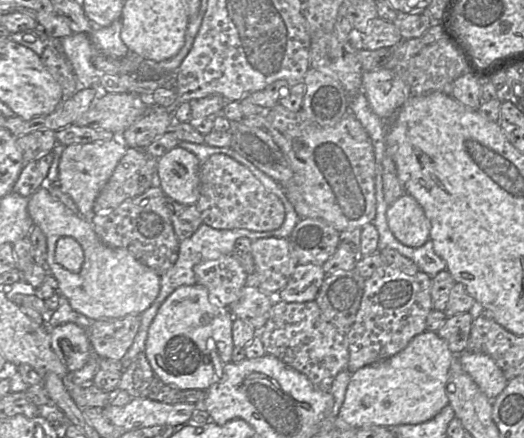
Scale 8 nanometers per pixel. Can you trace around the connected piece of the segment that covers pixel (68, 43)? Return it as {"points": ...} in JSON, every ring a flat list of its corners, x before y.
{"points":[[121,18,113,21,108,27,92,25,89,34,72,33,60,38,65,56,69,61,77,80,77,91,87,88,98,88,101,76,92,64,95,56,120,59,128,56,130,51,121,39]]}

